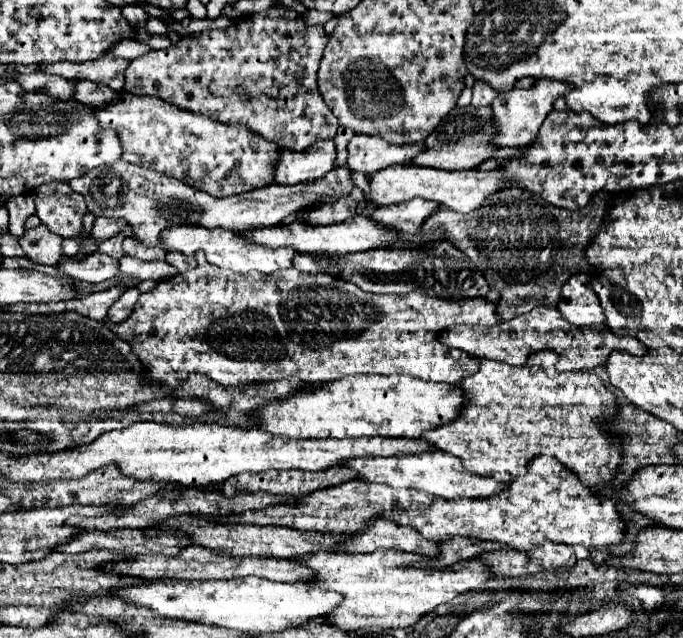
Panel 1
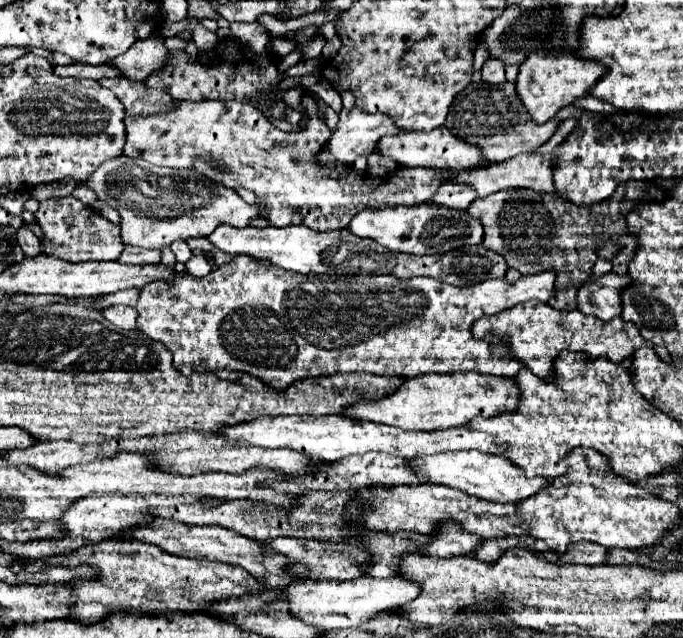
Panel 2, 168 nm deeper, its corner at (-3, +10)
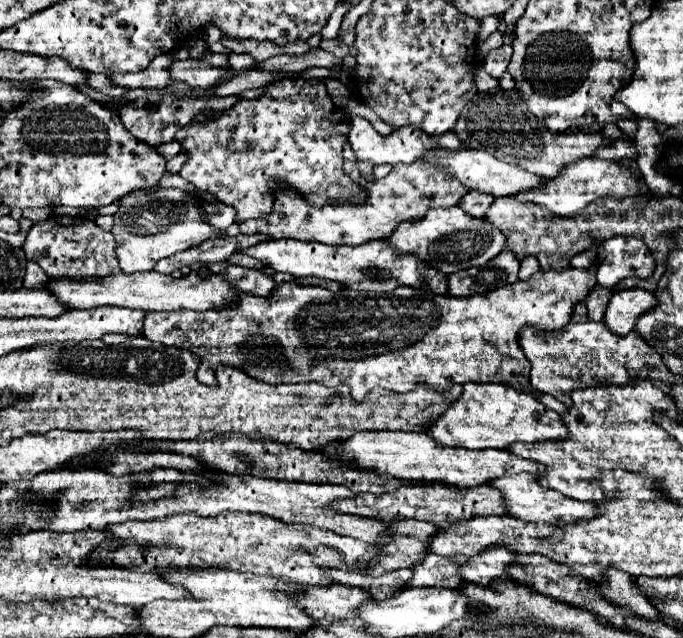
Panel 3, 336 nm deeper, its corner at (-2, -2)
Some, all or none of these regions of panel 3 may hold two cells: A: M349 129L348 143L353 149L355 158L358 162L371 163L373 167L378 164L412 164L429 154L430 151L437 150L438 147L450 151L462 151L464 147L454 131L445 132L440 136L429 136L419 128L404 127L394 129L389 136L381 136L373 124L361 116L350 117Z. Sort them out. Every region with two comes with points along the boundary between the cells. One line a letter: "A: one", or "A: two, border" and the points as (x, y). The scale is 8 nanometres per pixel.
A: one

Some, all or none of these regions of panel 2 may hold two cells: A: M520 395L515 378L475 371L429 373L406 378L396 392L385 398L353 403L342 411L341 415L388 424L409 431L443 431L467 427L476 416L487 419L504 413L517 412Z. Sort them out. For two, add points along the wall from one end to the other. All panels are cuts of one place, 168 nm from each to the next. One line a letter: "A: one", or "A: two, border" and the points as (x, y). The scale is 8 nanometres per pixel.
A: one

